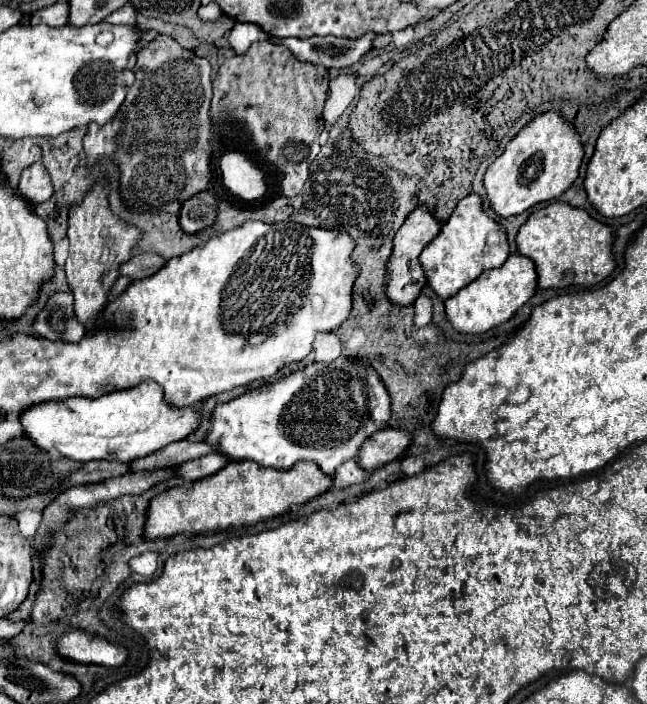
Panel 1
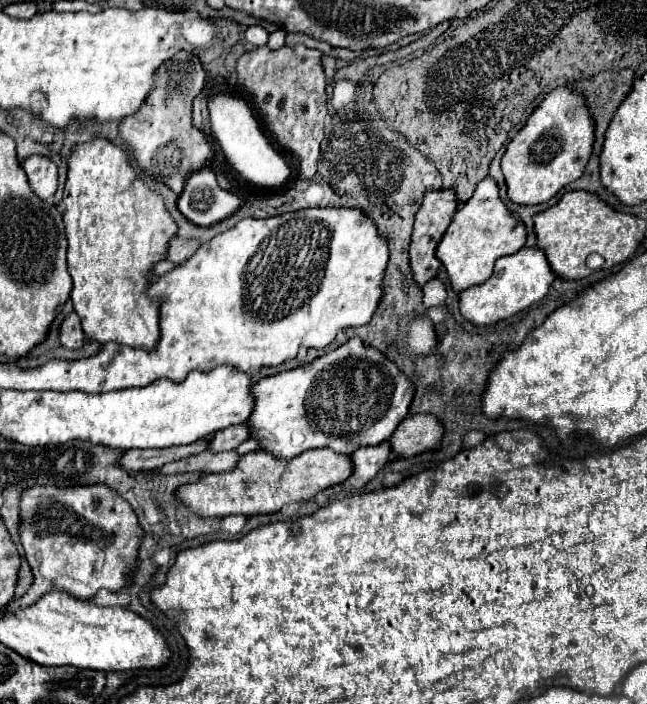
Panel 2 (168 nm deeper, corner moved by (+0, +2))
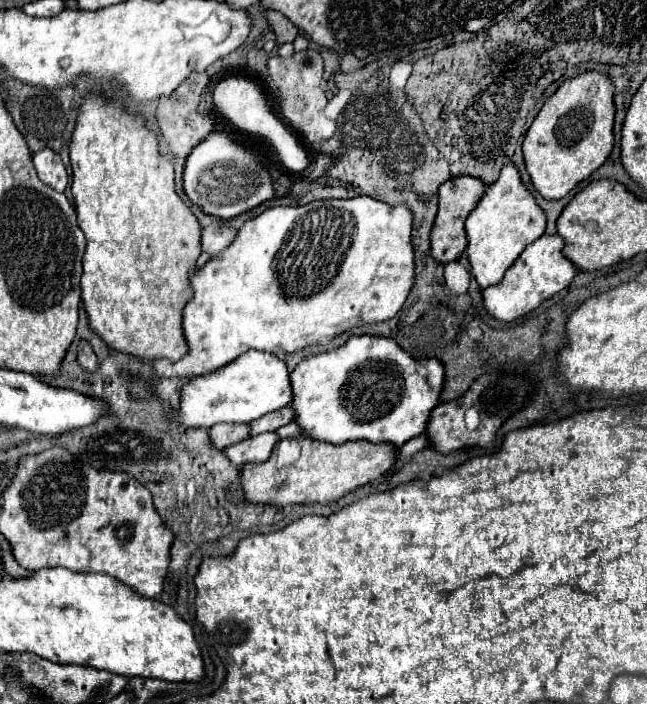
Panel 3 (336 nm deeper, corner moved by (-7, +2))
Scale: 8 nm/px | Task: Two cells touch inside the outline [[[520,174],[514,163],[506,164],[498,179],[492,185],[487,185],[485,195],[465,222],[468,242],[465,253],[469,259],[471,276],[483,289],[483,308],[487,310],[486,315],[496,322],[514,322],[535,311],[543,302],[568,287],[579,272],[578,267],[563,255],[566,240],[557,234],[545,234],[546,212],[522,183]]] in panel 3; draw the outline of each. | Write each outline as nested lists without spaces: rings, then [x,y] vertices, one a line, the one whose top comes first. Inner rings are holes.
[[[514,163],[506,164],[498,179],[492,185],[487,185],[482,200],[466,218],[468,246],[465,253],[469,259],[472,279],[476,280],[482,289],[500,283],[508,268],[524,249],[545,234],[546,212],[522,183],[520,174]]]
[[[543,234],[530,243],[508,268],[500,283],[483,289],[483,308],[487,310],[486,315],[494,318],[496,322],[514,322],[535,311],[543,302],[568,287],[579,269],[563,255],[565,245],[566,240],[557,234]]]

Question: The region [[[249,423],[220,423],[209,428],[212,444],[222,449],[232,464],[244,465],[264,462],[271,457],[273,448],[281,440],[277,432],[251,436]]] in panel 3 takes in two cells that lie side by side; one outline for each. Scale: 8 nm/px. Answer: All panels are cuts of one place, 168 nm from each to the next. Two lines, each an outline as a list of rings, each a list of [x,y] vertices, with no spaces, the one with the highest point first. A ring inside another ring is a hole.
[[[220,423],[209,428],[212,444],[217,449],[224,449],[229,445],[245,441],[249,437],[251,424],[249,423]]]
[[[267,432],[251,436],[245,441],[224,448],[225,455],[232,464],[243,468],[244,465],[264,462],[271,457],[273,448],[281,438],[277,432]]]

